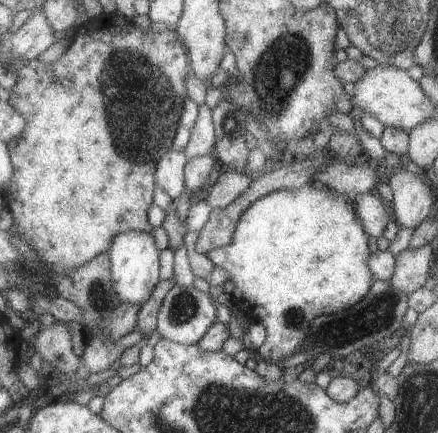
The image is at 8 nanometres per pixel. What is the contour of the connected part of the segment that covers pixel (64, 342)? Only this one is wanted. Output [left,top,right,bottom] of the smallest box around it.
[34,319,80,378]

